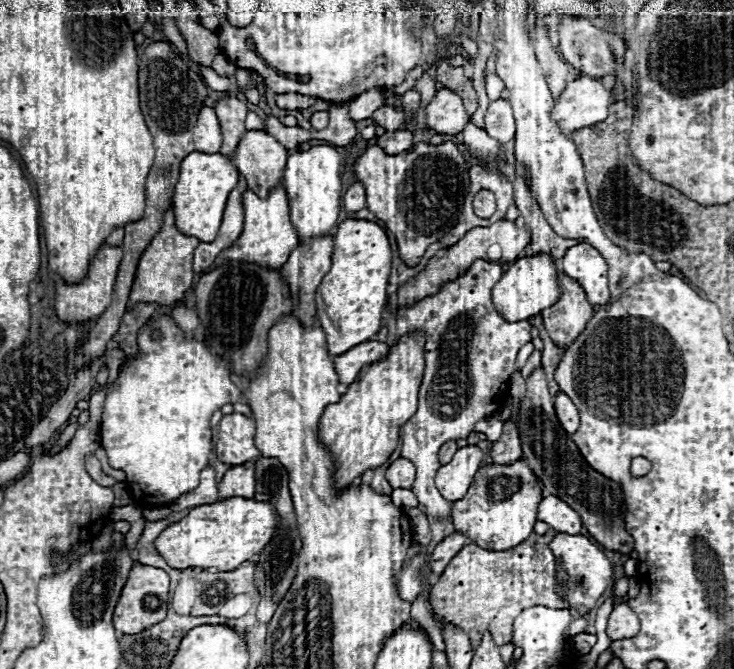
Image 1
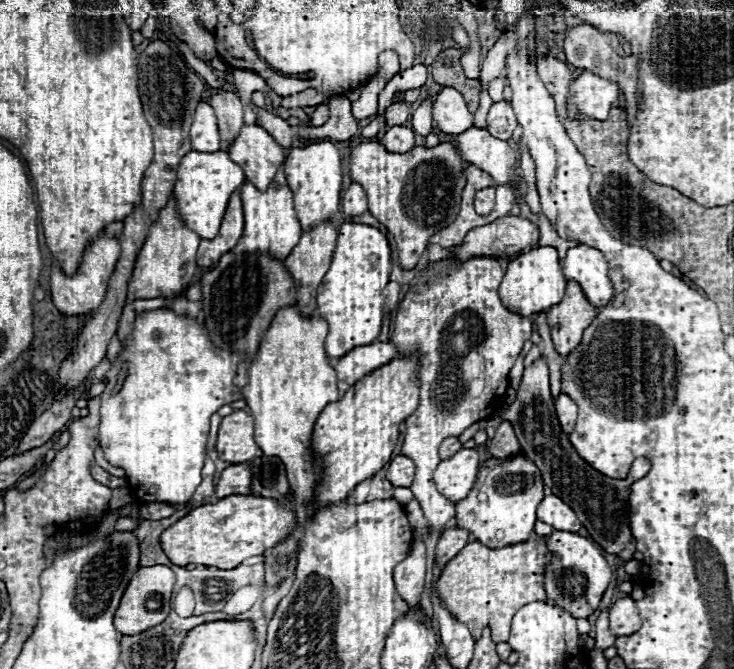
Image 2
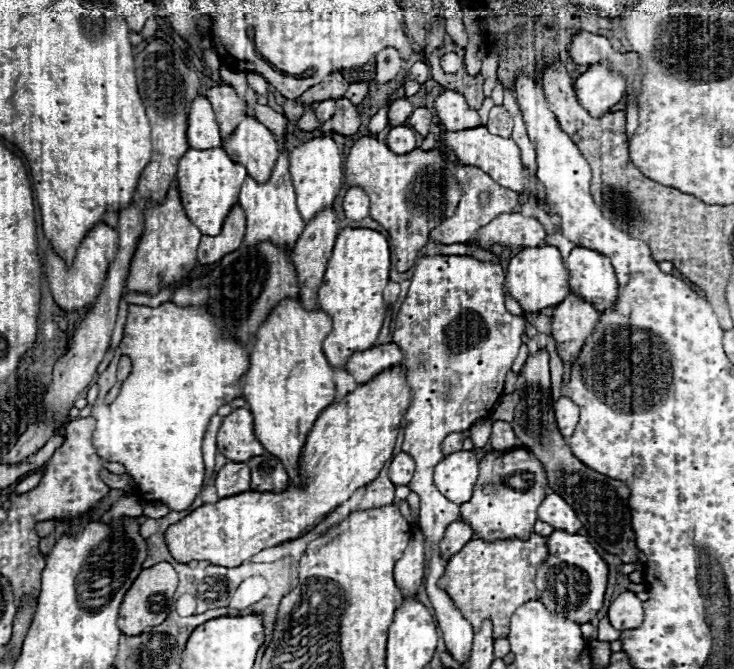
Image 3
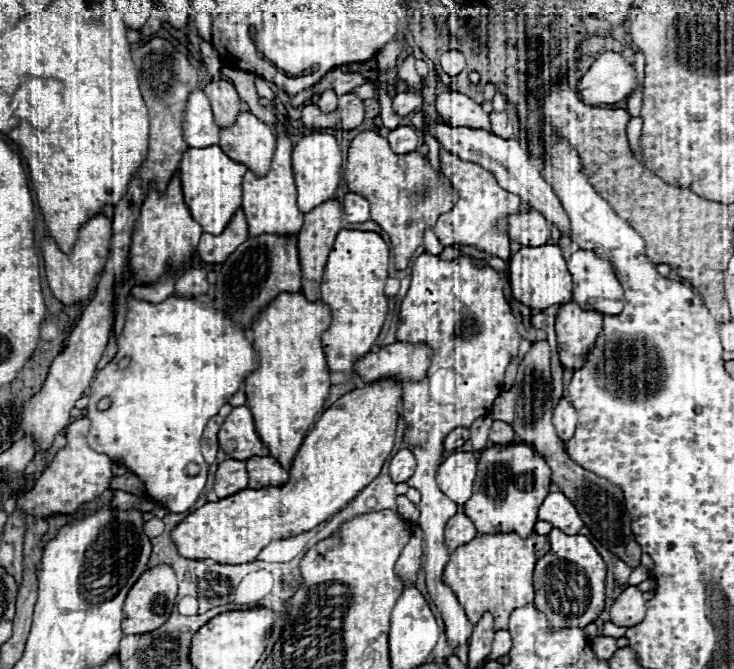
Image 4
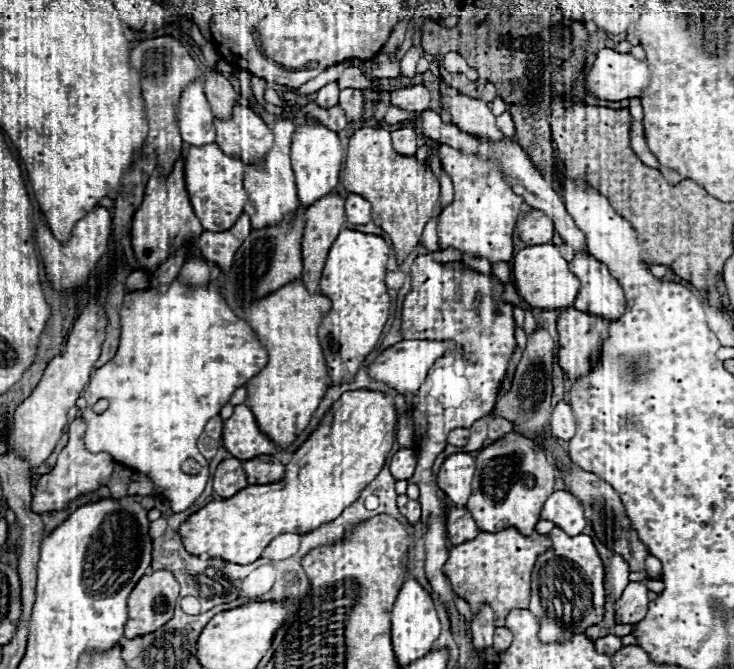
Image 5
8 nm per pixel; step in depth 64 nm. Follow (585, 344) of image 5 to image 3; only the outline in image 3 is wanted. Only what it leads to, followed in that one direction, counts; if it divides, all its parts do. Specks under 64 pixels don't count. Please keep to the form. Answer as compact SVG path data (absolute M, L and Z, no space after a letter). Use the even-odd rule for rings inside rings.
M568 294L566 300L554 308L552 336L556 340L558 354L566 364L572 364L578 358L598 320L600 312L574 294Z

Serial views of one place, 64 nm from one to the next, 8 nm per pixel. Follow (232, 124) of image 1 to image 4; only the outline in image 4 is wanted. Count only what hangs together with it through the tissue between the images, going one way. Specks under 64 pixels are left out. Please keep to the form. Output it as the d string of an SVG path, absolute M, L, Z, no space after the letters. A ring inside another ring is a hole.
M216 80L216 82L206 84L204 92L210 98L216 124L222 126L222 128L234 124L238 112L242 110L236 88L230 82L226 82L226 80Z

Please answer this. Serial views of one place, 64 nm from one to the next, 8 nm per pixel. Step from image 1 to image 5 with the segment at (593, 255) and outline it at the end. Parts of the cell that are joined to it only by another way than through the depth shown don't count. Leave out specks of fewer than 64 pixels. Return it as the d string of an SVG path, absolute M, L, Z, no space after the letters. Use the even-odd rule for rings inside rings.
M578 254L570 262L570 270L582 284L574 302L576 310L594 314L608 322L618 320L626 312L624 292L618 280L610 276L606 264L594 260L592 256Z

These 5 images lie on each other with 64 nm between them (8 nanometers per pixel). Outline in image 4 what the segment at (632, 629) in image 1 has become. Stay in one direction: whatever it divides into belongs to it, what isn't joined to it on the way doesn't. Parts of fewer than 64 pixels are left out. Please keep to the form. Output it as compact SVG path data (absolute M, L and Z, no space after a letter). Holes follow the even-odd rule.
M628 586L614 602L610 616L616 626L634 626L644 620L646 614L646 600L644 592L638 586Z

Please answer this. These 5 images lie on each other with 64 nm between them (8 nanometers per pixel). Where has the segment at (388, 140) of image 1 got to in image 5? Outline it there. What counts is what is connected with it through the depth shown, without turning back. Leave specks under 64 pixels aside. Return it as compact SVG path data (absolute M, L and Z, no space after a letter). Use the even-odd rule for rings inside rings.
M400 128L400 130L394 130L392 132L392 144L394 144L394 150L398 154L404 154L404 156L414 156L416 154L416 132L410 130L410 128Z

